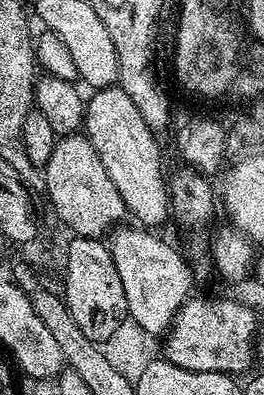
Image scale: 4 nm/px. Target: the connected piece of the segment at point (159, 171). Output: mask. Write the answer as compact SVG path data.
M118 84L96 89L92 94L95 95L85 102L85 137L93 144L97 156L101 156L113 188L121 192L128 215L144 227L159 228L155 226L169 218L169 182L165 174L163 178L163 158L159 155L156 131L145 124L141 108L129 100Z

